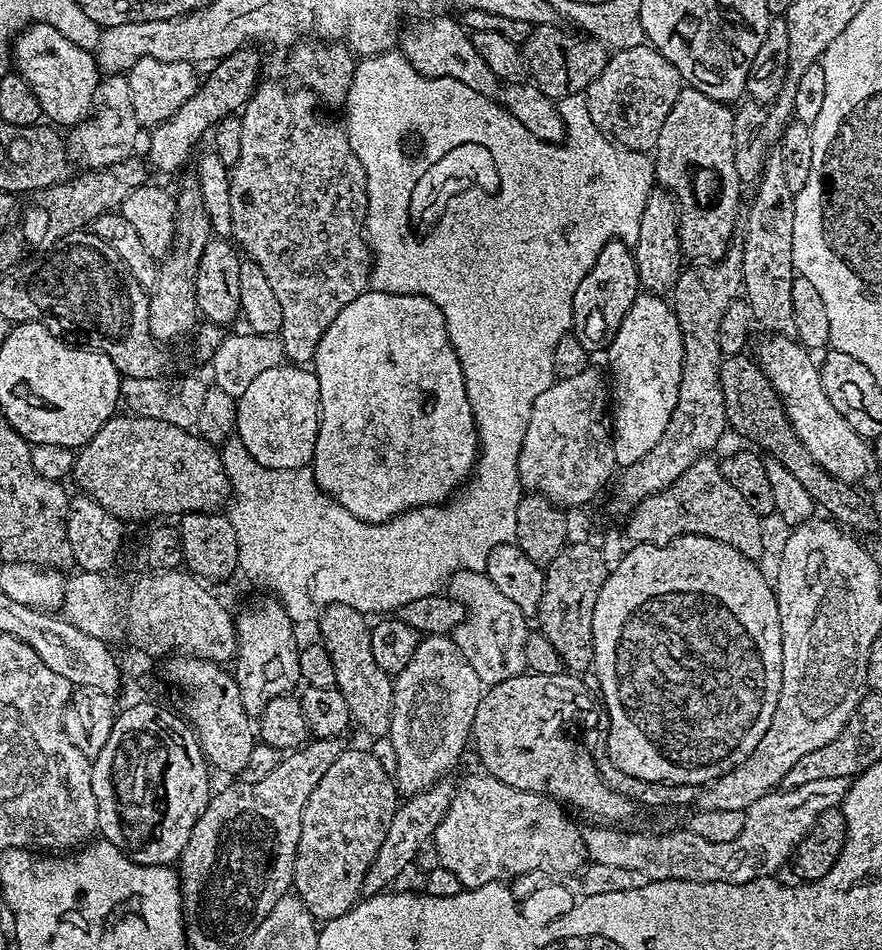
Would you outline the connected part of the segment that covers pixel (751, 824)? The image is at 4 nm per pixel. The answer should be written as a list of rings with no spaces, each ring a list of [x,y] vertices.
[[[821,778],[819,782],[806,782],[806,786],[784,788],[768,792],[754,806],[744,812],[742,834],[730,838],[730,842],[706,842],[698,834],[681,830],[681,832],[664,832],[661,836],[650,836],[646,832],[619,832],[616,826],[592,826],[584,828],[584,851],[592,864],[602,866],[619,866],[625,870],[639,870],[646,874],[649,882],[654,880],[689,880],[690,882],[730,882],[745,884],[763,876],[775,877],[780,867],[791,861],[793,852],[802,842],[802,838],[814,826],[818,814],[843,805],[844,796],[848,793],[849,778]]]

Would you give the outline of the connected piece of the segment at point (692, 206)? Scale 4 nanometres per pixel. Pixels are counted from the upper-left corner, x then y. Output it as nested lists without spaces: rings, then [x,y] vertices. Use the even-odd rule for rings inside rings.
[[[681,87],[666,122],[658,134],[654,149],[654,180],[661,189],[670,190],[680,214],[680,250],[692,262],[720,260],[733,243],[732,231],[737,231],[736,211],[740,208],[742,181],[734,170],[734,111],[725,101],[702,94],[697,88]]]

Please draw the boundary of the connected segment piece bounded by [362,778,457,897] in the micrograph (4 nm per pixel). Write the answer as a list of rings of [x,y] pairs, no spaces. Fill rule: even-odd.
[[[445,778],[438,780],[434,786],[430,786],[426,790],[422,790],[418,794],[407,797],[397,807],[394,818],[390,822],[390,830],[386,830],[386,842],[382,842],[382,850],[378,850],[378,854],[374,858],[374,862],[370,862],[370,870],[366,870],[366,878],[362,882],[362,893],[365,897],[376,896],[379,892],[391,889],[392,884],[408,867],[417,863],[417,857],[421,852],[425,851],[426,845],[424,844],[435,837],[438,826],[442,822],[442,818],[446,814],[446,810],[450,810],[450,802],[456,796],[457,785],[451,784],[451,779]]]

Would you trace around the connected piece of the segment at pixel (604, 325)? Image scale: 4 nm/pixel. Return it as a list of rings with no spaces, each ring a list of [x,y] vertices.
[[[623,239],[611,240],[606,246],[602,246],[594,266],[590,266],[586,278],[578,282],[578,290],[574,290],[571,335],[576,336],[590,354],[603,353],[612,343],[614,334],[618,334],[618,326],[622,326],[626,310],[634,306],[636,297],[641,292],[633,249]]]

